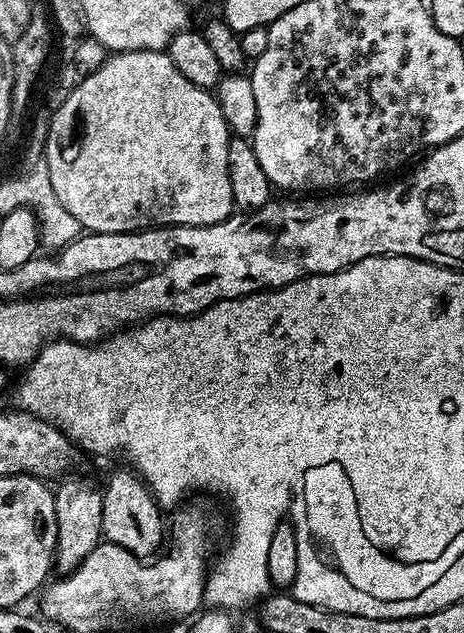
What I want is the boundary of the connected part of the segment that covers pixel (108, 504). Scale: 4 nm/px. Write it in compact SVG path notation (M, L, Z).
M130 468L119 469L107 481L107 489L102 490L103 510L101 511L101 527L103 528L102 540L108 545L116 545L117 547L125 547L125 551L129 551L134 557L142 557L151 559L160 552L159 544L165 541L165 521L163 525L163 517L161 506L155 500L155 494L148 489L142 477Z

